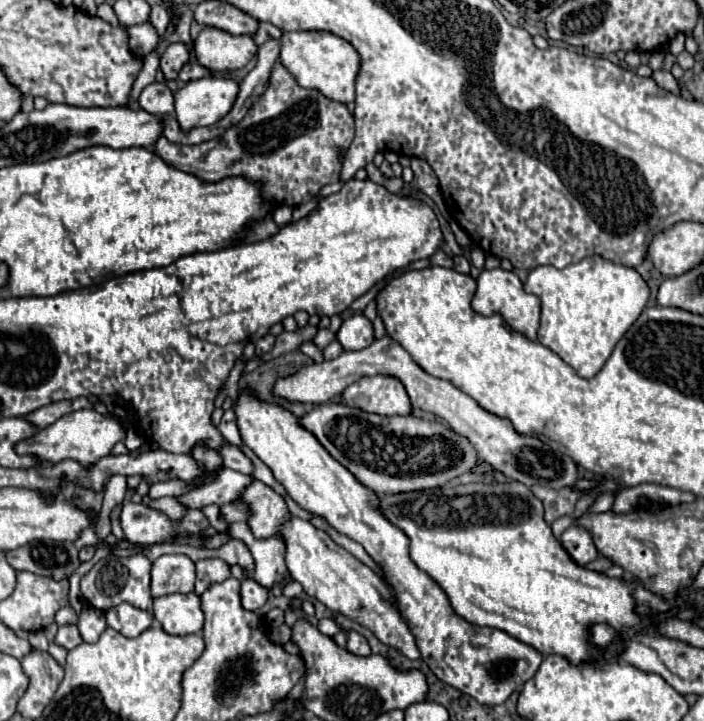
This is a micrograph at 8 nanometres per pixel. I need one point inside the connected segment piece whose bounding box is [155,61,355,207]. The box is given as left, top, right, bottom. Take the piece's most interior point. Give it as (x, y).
(288, 141)

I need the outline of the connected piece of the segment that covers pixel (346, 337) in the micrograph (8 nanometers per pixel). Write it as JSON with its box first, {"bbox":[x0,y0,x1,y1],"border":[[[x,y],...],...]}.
{"bbox":[337,313,375,351],"border":[[[361,313],[351,315],[349,319],[343,321],[341,329],[337,331],[337,339],[341,341],[345,351],[359,351],[363,347],[369,347],[375,341],[373,325]]]}

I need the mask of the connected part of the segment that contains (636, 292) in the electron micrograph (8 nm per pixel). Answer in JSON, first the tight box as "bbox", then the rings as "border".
{"bbox":[525,255,649,379],"border":[[[599,255],[585,257],[579,263],[573,263],[563,269],[557,269],[553,265],[535,267],[529,271],[529,277],[525,281],[525,291],[541,299],[541,327],[537,335],[541,345],[555,351],[567,365],[571,365],[585,379],[595,377],[599,373],[599,369],[605,365],[607,357],[611,355],[613,347],[617,345],[617,341],[635,323],[635,319],[641,315],[641,311],[649,301],[649,287],[633,267],[613,263]]]}

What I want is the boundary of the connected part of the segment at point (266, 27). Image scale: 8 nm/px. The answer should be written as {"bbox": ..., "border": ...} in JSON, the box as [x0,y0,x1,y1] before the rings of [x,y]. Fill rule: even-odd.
{"bbox":[255,23,281,45],"border":[[[259,23],[259,27],[257,27],[257,31],[255,31],[255,35],[257,35],[257,45],[261,45],[261,43],[265,43],[269,37],[275,37],[275,39],[279,39],[281,37],[281,29],[277,29],[275,25],[271,25],[271,23]]]}

